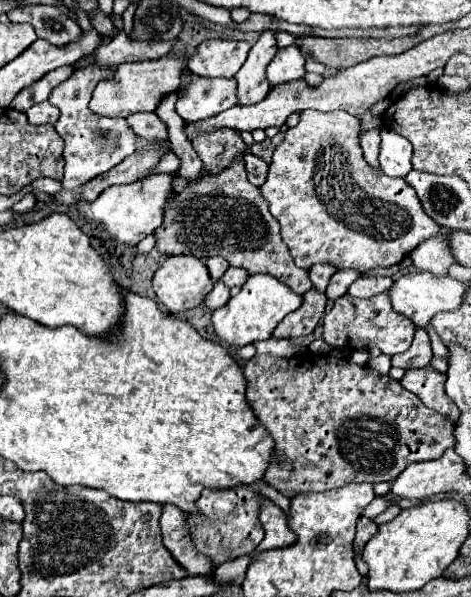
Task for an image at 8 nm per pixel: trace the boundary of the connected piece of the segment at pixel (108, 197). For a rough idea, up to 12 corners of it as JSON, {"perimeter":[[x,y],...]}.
{"perimeter":[[171,174],[107,188],[77,212],[135,246],[163,222]]}

